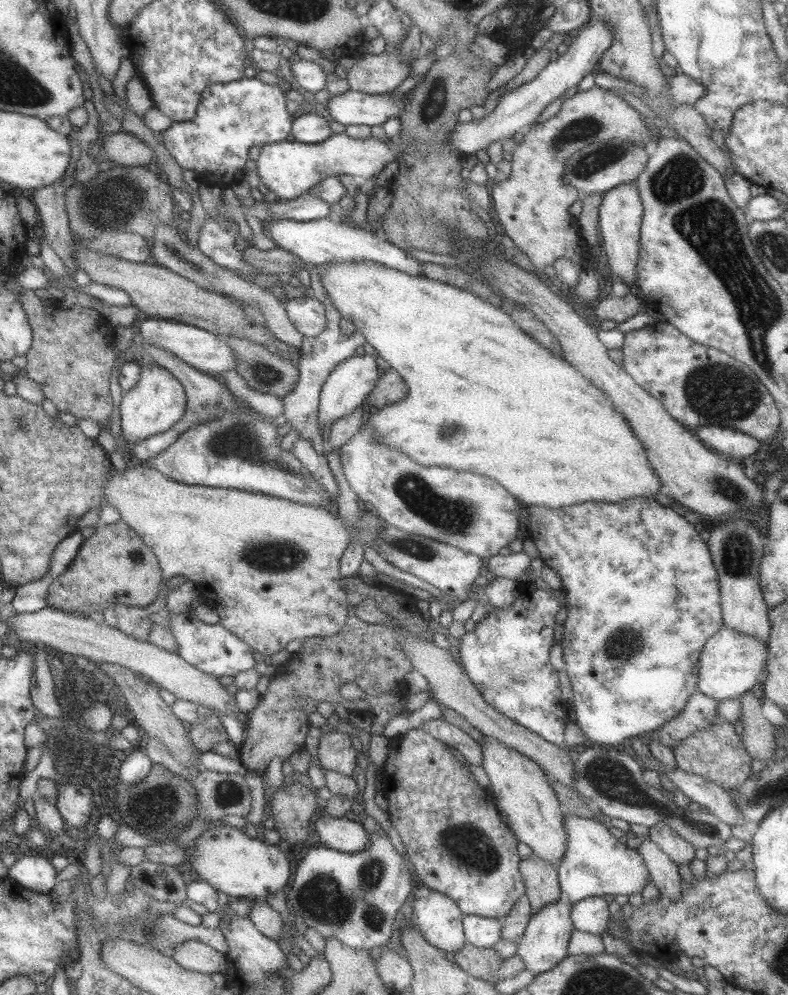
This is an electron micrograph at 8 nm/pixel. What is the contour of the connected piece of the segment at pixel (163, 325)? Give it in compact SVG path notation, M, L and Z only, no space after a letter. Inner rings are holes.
M154 317L143 320L139 324L138 330L145 343L152 344L152 346L157 346L173 354L177 359L181 359L183 363L201 372L217 375L225 372L225 370L235 368L235 356L232 349L226 344L224 338L219 338L209 331L175 320Z

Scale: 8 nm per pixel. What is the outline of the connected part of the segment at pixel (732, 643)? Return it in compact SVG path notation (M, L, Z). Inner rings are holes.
M723 625L715 634L709 636L701 649L697 661L697 691L715 701L739 699L757 683L761 671L766 674L767 655L765 642L742 635L741 632L735 632L733 628Z

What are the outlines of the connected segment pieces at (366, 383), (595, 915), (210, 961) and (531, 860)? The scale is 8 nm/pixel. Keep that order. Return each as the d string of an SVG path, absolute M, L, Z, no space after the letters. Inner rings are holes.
M375 353L369 356L357 356L344 358L333 370L326 376L325 382L321 384L319 393L319 408L317 410L317 429L322 431L324 425L331 426L339 418L351 414L357 406L364 404L367 395L377 387L381 374L381 369L375 363Z
M601 896L583 898L571 905L569 916L573 929L601 936L601 932L606 932L607 928L608 902Z
M187 940L173 947L172 960L191 972L203 974L221 973L226 970L226 954L217 952L199 940Z
M531 854L529 858L519 860L518 871L525 885L524 894L528 898L531 915L563 896L555 864L549 864L539 856Z

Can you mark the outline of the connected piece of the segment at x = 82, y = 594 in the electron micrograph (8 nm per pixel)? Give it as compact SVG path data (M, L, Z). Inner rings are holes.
M121 520L92 528L93 532L83 537L71 564L49 584L46 606L75 616L89 616L115 603L144 607L153 602L162 576L151 549Z

